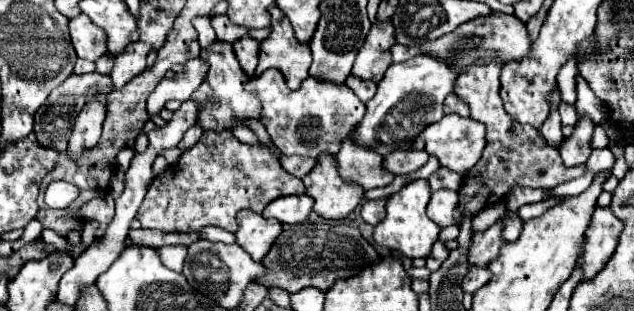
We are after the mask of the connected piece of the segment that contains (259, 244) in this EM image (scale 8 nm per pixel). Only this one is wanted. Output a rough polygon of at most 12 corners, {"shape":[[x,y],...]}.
{"shape":[[240,210],[236,242],[256,262],[282,232],[280,222]]}

